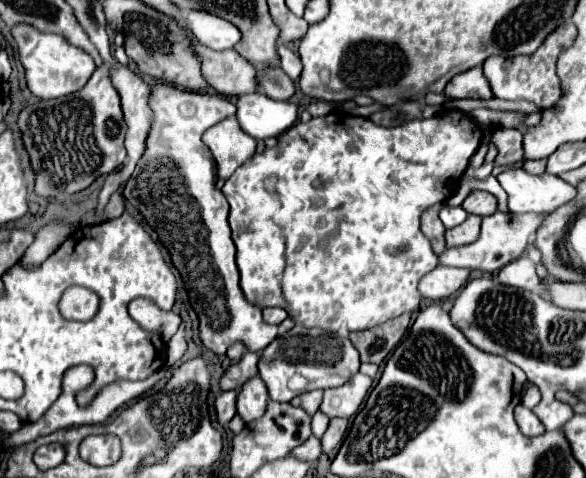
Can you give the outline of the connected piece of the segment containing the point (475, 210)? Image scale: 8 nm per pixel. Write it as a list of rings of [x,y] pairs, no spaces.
[[[471,192],[465,202],[463,208],[469,214],[477,214],[477,216],[489,216],[493,212],[497,212],[497,200],[493,194],[489,192]]]

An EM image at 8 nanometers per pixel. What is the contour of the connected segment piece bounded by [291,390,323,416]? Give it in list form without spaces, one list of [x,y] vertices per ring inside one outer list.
[[[313,390],[313,392],[305,392],[305,394],[297,396],[297,398],[293,398],[291,404],[303,408],[305,412],[309,412],[313,416],[319,410],[321,400],[323,400],[323,390]]]

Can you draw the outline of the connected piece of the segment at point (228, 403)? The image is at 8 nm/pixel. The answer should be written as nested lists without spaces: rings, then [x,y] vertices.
[[[237,390],[219,394],[219,398],[215,402],[215,410],[217,410],[217,418],[219,418],[221,426],[227,426],[231,422],[231,418],[235,416],[235,400],[237,400]]]

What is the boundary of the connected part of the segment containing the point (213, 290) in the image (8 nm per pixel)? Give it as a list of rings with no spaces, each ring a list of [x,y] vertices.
[[[157,84],[149,98],[155,110],[155,122],[147,138],[147,150],[139,160],[139,168],[131,174],[123,186],[123,198],[127,198],[147,220],[147,224],[159,234],[163,246],[171,252],[175,268],[181,272],[185,288],[189,292],[191,306],[199,314],[199,334],[201,342],[215,354],[225,354],[233,344],[241,342],[251,352],[261,352],[277,338],[277,326],[269,326],[261,318],[261,308],[245,300],[239,288],[239,270],[235,264],[235,246],[231,240],[231,228],[227,224],[229,204],[221,192],[217,192],[215,164],[209,156],[209,148],[201,140],[205,130],[235,116],[235,104],[219,94],[199,94],[183,92],[171,84]]]

